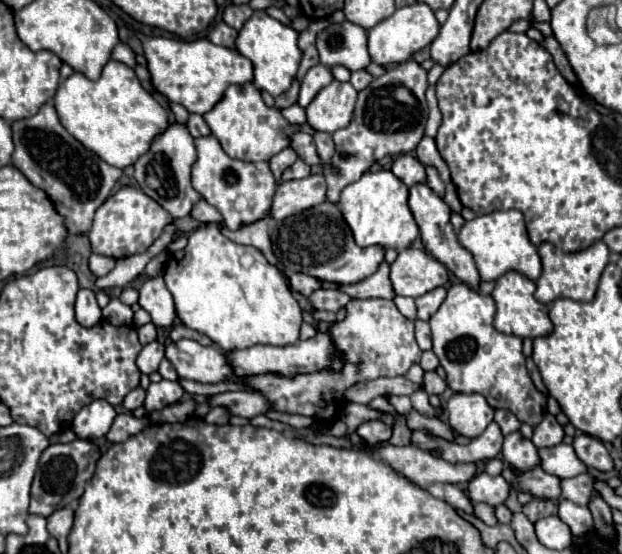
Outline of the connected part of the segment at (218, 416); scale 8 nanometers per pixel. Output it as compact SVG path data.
M214 407L214 409L210 409L208 415L204 417L204 421L206 421L206 423L212 423L212 425L226 425L228 419L230 419L230 415L228 415L228 411L226 411L224 407Z

